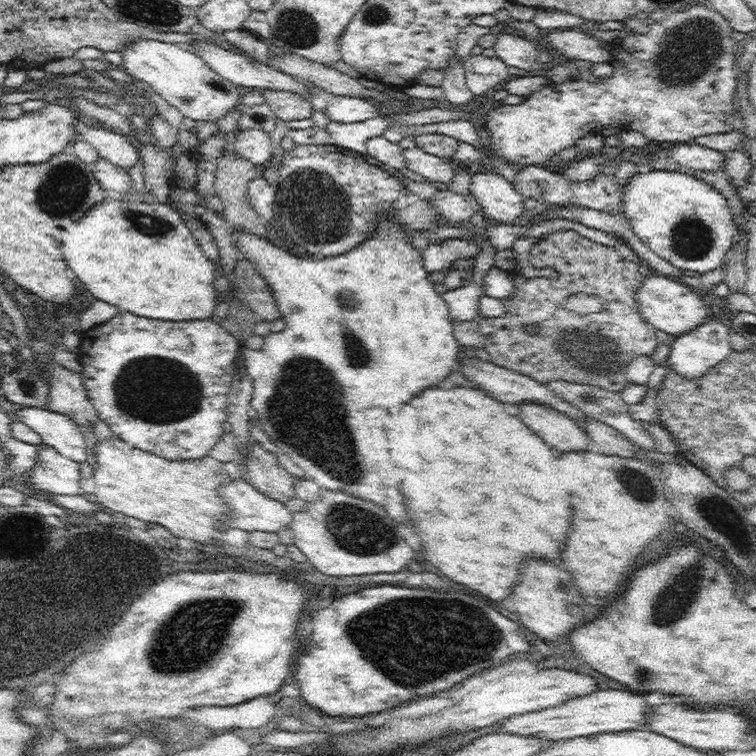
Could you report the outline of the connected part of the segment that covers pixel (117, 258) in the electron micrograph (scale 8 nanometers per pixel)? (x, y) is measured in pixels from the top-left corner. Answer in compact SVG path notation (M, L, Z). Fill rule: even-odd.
M133 195L124 196L120 201L106 199L90 210L90 214L86 214L82 220L78 220L72 230L68 230L68 234L64 236L64 244L62 244L62 252L64 258L68 260L68 266L76 272L76 276L86 284L86 288L100 300L106 300L108 304L118 306L120 312L134 312L136 316L145 318L154 318L155 320L164 321L190 321L210 319L222 295L216 291L214 287L214 271L217 269L210 258L204 254L202 248L198 245L198 241L194 238L194 233L187 226L187 220L183 218L183 214L176 208L166 204L163 200L161 203L149 204L146 200L140 200Z

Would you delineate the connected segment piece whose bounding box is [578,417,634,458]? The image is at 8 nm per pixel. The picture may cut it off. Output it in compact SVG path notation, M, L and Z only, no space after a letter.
M589 417L578 421L578 424L586 429L590 437L588 450L598 454L634 458L634 444L613 426Z

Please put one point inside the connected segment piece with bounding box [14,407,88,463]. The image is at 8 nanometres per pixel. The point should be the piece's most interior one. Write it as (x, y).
(57, 430)

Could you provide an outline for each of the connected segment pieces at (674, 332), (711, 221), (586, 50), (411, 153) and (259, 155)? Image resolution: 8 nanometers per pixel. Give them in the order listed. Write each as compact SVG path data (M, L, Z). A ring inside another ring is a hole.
M655 272L646 276L636 290L638 309L646 322L657 330L674 337L694 331L694 328L703 324L708 318L708 307L700 297L699 290L677 283Z
M680 170L634 174L623 192L623 216L642 243L679 270L706 274L723 267L736 236L725 197L701 179Z
M555 29L548 34L548 47L557 48L569 60L586 60L598 63L610 61L610 51L607 51L594 35L576 29Z
M417 146L407 148L403 152L405 166L424 176L426 181L432 183L441 182L444 185L452 185L454 180L454 168L450 164L450 158L438 158L436 155L423 150Z
M240 129L236 134L234 146L237 154L247 158L259 168L272 158L272 143L268 132L262 129Z

